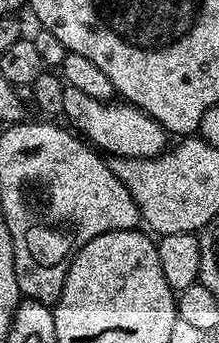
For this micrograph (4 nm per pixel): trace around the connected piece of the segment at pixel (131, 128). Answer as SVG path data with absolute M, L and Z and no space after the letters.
M63 86L62 92L64 93L62 115L67 119L65 122L83 140L93 144L99 152L110 157L119 155L129 159L155 159L157 155L167 150L168 133L139 107L133 107L131 103L125 101L107 101L88 97L88 93L75 87Z

